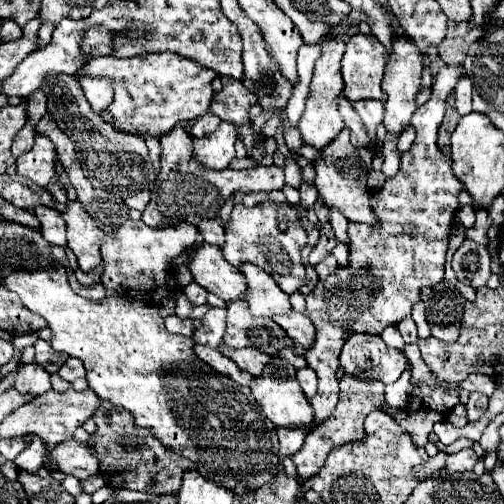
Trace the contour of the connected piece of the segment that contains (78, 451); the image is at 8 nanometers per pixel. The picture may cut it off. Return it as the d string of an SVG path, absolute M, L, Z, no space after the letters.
M69 439L69 441L57 445L51 453L47 451L47 455L53 455L53 457L57 459L61 473L65 473L65 475L75 475L79 481L83 481L83 479L87 479L87 477L91 477L91 475L95 475L95 473L101 471L101 461L97 461L97 457L93 457L91 445L81 443L81 441L77 441L77 439Z

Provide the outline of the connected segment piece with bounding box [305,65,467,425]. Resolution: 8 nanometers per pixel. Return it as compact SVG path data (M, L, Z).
M443 65L439 73L435 75L431 99L413 113L413 129L417 133L417 139L413 147L401 155L401 169L393 179L387 179L385 185L379 191L371 191L371 209L377 217L377 225L365 225L365 223L349 223L349 263L347 267L339 267L335 273L331 273L325 281L317 283L315 289L305 297L305 309L307 317L311 319L315 327L315 343L307 349L305 359L307 365L315 369L319 377L317 397L309 399L313 407L313 425L317 421L327 421L337 405L337 369L339 369L339 353L353 333L369 333L369 335L381 335L385 327L397 325L403 317L411 313L411 305L419 301L419 289L431 287L439 281L443 281L445 271L445 253L449 245L449 225L457 211L457 193L461 187L461 181L451 171L451 159L443 155L437 147L437 129L445 115L445 99L455 89L457 81L461 77L467 77L467 71L463 65L449 67Z

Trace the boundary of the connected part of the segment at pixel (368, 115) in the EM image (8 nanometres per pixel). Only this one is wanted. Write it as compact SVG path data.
M357 101L351 103L357 115L363 119L363 125L367 127L369 137L375 137L375 127L383 121L383 103L381 101Z

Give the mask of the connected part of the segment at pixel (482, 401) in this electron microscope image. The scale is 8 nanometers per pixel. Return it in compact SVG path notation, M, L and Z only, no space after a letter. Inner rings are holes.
M473 392L470 395L469 401L466 404L467 420L468 422L474 422L480 419L487 409L489 398L479 392Z

